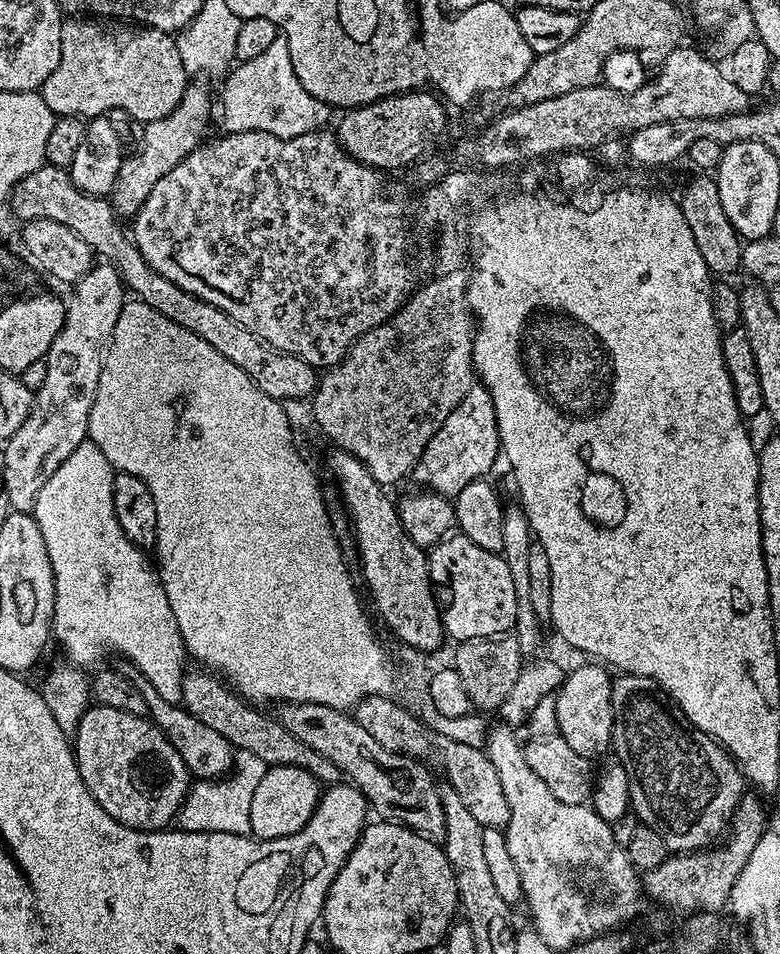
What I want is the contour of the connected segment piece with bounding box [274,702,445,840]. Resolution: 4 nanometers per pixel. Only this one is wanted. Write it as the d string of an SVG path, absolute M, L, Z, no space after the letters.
M281 703L274 712L275 718L282 726L291 732L295 738L304 742L306 746L314 748L322 756L332 760L342 774L356 785L367 798L373 813L379 819L391 823L400 823L404 827L426 835L429 839L440 840L445 834L445 816L441 804L439 785L435 784L430 772L423 763L404 757L399 753L390 753L385 750L362 726L358 724L353 715L343 709L326 706L324 703Z

